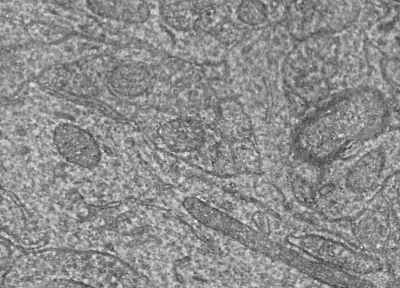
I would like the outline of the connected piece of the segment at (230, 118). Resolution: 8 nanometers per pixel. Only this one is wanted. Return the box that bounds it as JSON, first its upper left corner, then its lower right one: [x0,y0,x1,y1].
[213,98,251,143]

